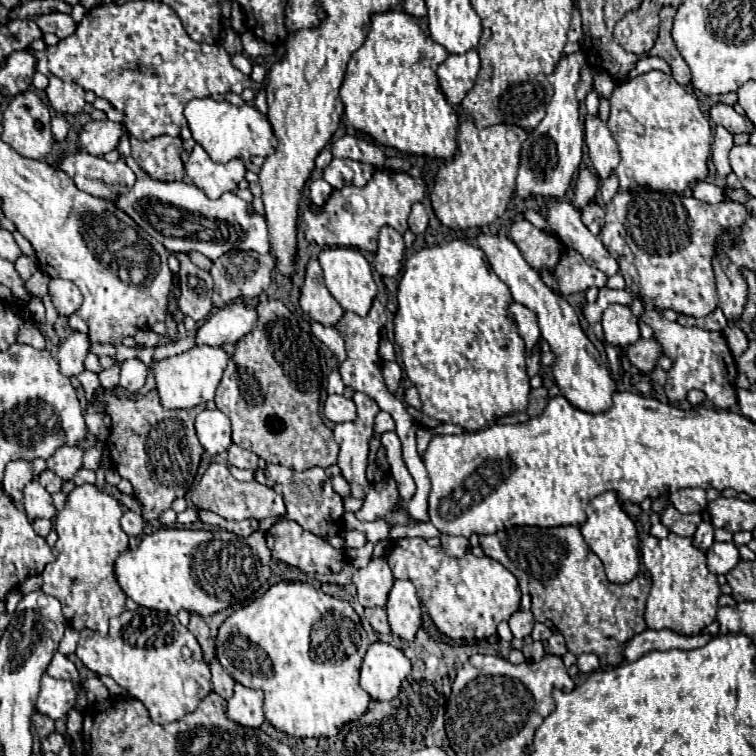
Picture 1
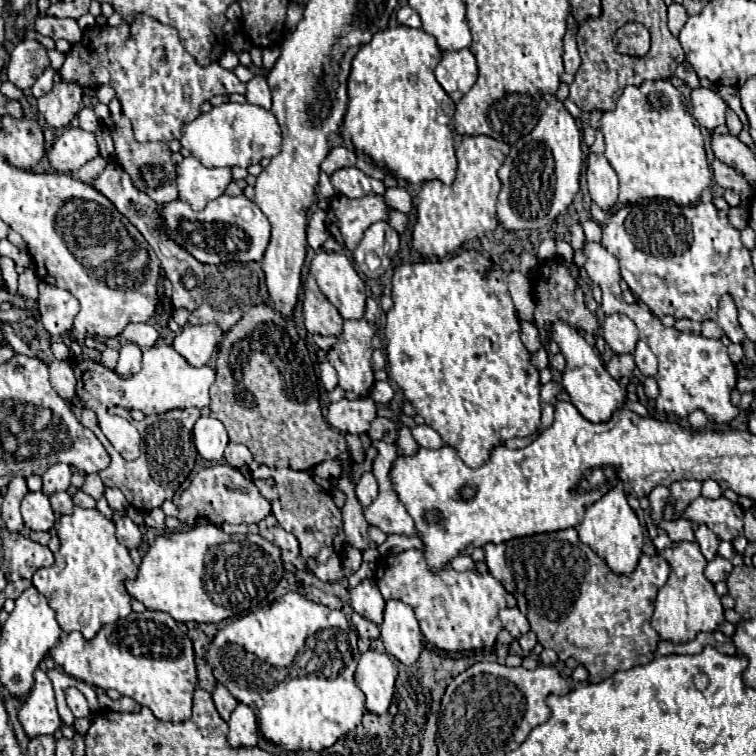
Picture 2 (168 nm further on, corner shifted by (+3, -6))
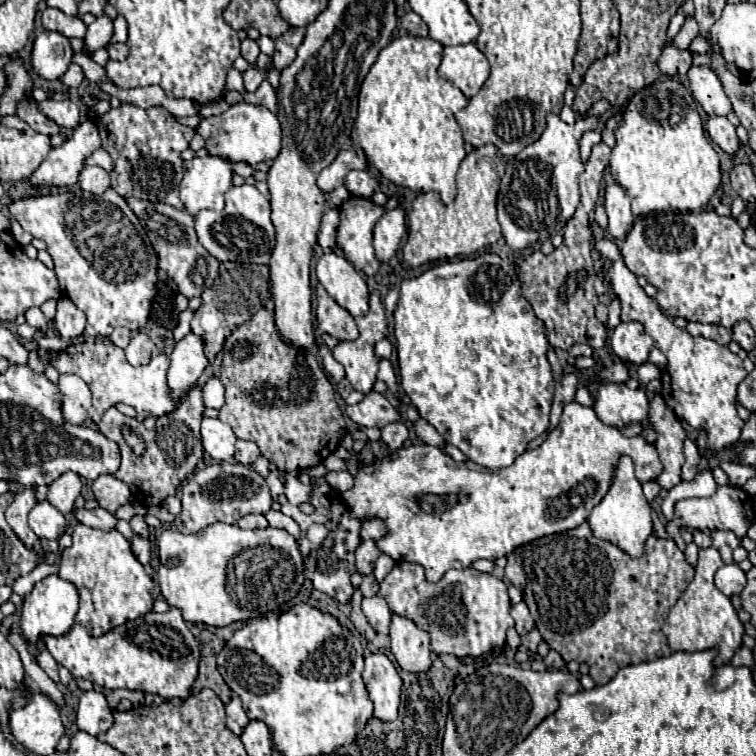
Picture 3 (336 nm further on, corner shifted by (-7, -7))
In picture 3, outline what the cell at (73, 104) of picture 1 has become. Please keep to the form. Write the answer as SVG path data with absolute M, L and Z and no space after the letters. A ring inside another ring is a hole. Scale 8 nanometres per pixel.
M46 99L42 103L38 103L40 113L44 113L48 119L56 121L60 127L64 129L74 129L78 127L78 117L80 111L78 107L68 99L68 101L54 101L54 99Z

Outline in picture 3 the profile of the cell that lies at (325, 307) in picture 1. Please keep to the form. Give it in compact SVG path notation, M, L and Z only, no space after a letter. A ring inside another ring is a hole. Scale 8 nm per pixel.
M322 285L316 287L316 319L318 319L318 329L322 333L328 333L336 337L338 341L352 341L358 339L358 327L354 317L342 309L326 291Z

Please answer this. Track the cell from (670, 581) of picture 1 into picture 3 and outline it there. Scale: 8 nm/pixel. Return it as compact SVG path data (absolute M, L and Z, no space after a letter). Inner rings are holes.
M714 547L700 549L696 577L688 585L684 595L676 601L676 605L670 609L668 619L662 627L664 635L668 637L668 645L672 649L678 649L678 651L716 649L718 651L718 667L730 663L732 655L742 647L742 635L744 635L744 625L738 619L738 613L732 607L730 599L724 593L720 593L714 585L714 573L722 565L724 563Z

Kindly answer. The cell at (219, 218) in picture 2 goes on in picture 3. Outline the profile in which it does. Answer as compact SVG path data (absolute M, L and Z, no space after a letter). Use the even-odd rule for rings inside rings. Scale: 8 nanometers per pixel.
M248 183L232 185L226 193L226 207L222 213L218 211L200 211L196 217L196 233L198 241L204 245L204 249L214 255L218 261L238 261L238 263L264 263L270 261L270 241L274 247L274 225L270 221L270 201ZM252 241L260 241L260 255L258 245Z

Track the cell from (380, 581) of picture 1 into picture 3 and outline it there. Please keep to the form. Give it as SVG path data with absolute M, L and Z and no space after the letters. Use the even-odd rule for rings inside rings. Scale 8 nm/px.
M374 595L374 597L370 597L370 599L362 599L362 611L364 611L368 623L372 625L372 629L374 629L376 633L388 635L388 627L390 627L390 617L392 617L392 613L390 613L390 609L388 609L388 603L386 603L382 597Z

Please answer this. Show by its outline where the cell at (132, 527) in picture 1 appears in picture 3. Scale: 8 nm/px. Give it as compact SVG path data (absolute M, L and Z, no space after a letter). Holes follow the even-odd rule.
M134 535L134 539L132 539L132 551L134 551L136 559L142 565L150 563L150 541L148 539L142 539L140 535Z

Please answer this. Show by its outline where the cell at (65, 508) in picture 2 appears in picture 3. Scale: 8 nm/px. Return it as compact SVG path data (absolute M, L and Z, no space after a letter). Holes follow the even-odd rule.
M96 507L92 511L76 509L74 515L76 515L76 519L80 523L84 523L88 527L94 527L94 529L102 529L102 531L112 531L116 527L116 523L118 523L118 519L110 511L106 511L102 507Z

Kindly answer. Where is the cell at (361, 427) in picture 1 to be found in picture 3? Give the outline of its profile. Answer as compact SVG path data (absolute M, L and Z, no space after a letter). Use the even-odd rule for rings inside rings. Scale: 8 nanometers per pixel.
M362 541L356 549L356 571L360 575L372 575L374 571L374 561L378 559L380 551L376 549L376 543L370 541Z

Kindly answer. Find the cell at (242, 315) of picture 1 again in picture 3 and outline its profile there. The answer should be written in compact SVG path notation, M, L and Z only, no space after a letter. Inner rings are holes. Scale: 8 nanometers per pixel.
M188 333L182 341L178 341L174 345L166 379L168 379L168 387L170 387L170 397L174 399L176 405L180 405L188 397L190 387L202 375L206 365L208 365L208 359L204 355L202 337Z

